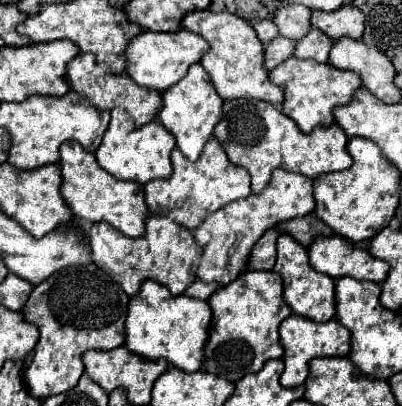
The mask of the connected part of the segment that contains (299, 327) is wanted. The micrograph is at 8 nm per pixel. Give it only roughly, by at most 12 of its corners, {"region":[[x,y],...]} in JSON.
{"region":[[301,315],[279,327],[283,387],[303,385],[315,357],[347,357],[351,331]]}

